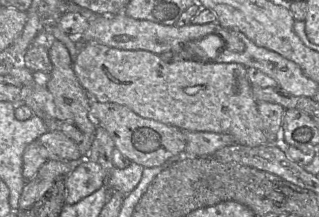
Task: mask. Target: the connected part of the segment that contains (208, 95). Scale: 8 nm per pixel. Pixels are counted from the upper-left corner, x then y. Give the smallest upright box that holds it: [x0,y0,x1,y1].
[73,42,267,147]

